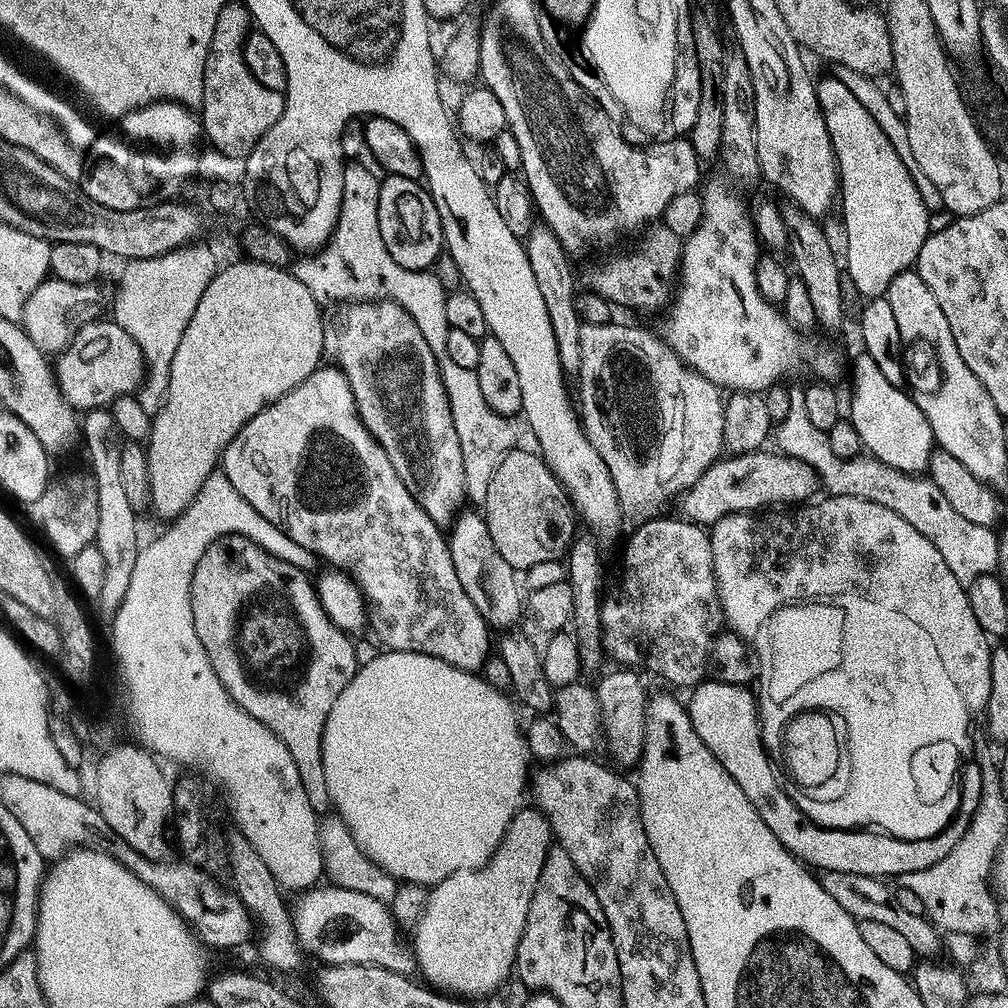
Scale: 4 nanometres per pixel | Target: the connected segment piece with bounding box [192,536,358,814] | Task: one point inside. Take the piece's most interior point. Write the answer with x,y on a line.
259,618

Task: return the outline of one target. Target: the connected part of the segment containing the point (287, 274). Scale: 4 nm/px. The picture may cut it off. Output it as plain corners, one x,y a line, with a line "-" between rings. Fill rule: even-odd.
240,258
237,264
228,264
219,269
216,277
206,286
198,306
194,306
194,314
182,334
182,342
178,342
178,350
174,350
174,362
170,362
170,386
166,390
166,402
164,408
158,415
151,417
152,432
146,441
148,453
148,469
150,470
150,494
152,502
151,511
157,512
164,522
172,522
180,517
186,509
194,502
194,498
202,490
202,482
210,478
210,474
217,471
220,457
224,455
226,446
230,444
235,436
240,433
242,426
254,418
254,414
261,412
266,406
270,406
282,394
294,390
294,386
302,383
311,372
321,367
324,356
324,316
322,305
302,286
297,276
292,275
288,268
279,268
273,264
263,264
257,260

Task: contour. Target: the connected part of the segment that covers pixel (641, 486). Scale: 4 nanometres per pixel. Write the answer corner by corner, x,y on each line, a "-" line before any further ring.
588,324
580,325
580,338
582,340
582,362
578,379
580,379
580,404
578,400
578,412
584,425
584,436
598,450
602,462
606,464
606,470
610,472
610,478
614,482
614,490
620,499
621,509
628,508
656,508
663,500
675,497
688,488
693,482
708,469
709,464
721,455
724,447
724,402
725,397
721,389
712,384
702,374
682,363
679,358
668,349
663,339
651,336
644,328
635,328
632,324

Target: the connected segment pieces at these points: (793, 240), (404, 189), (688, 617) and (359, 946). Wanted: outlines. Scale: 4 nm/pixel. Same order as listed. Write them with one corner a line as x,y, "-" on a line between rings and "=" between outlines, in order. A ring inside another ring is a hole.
793,204
785,205
781,209
783,222
788,232
788,254
796,266
797,277
803,282
810,293
810,302
813,303
816,324
828,332
838,331
844,322
844,300
842,298
842,270
839,257
832,250
832,246
818,224
819,221
805,214
=
391,174
381,179
378,194
378,230
382,230
382,242
390,258
394,258
398,266
406,266
406,270
422,272
431,269
440,252
442,256
444,248
442,222
438,218
434,198
420,180
=
660,516
657,520
648,520
645,524
640,524
632,532
632,537
624,544
624,569
620,572
620,585
612,593
605,595
601,603
601,634
603,636
604,650
609,657
612,656
620,666
640,666
645,664
656,676
661,676
668,684
673,684
676,688
691,690
697,684
704,683
706,673
710,668
710,657
712,655
712,644
716,637
720,635
725,627
724,610
720,605
720,595
718,586
714,578
714,562
712,561
712,551
708,541
709,533
699,524
693,524
691,520
675,518
671,520
668,516
=
328,882
323,886
313,886
301,891
300,896
290,904
292,915
292,926
296,931
296,941
300,943
301,949
312,956
320,959
321,965
326,964
377,964
386,970
395,972
411,973
414,968
414,953
411,947
400,945
400,936
396,919
392,917
389,905
378,902
366,894
358,894
356,890
337,888
335,884
-
342,922
344,938
338,938
335,934
336,928

